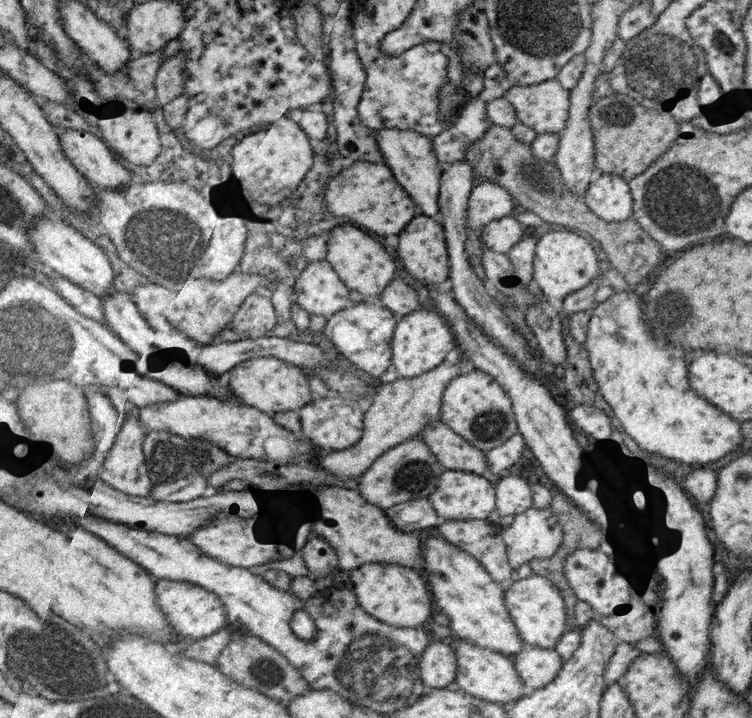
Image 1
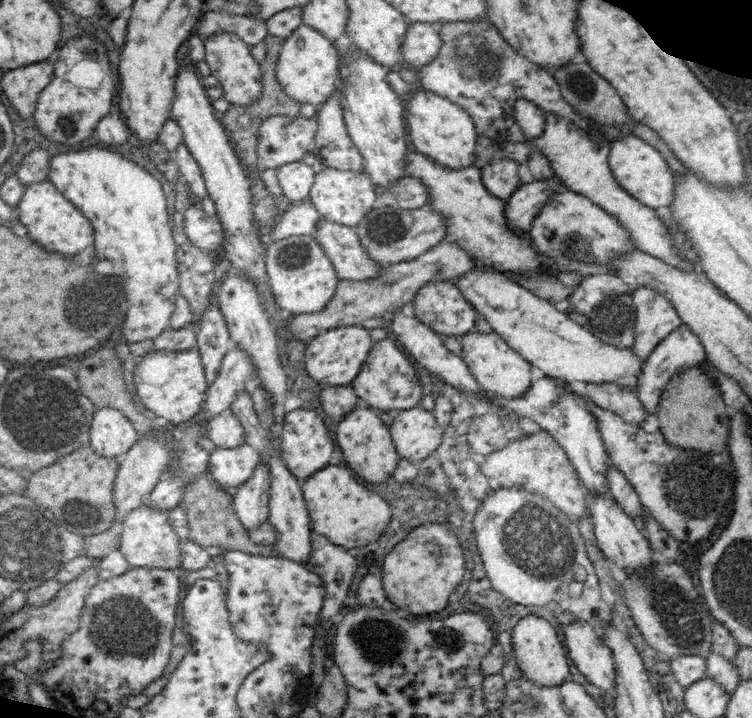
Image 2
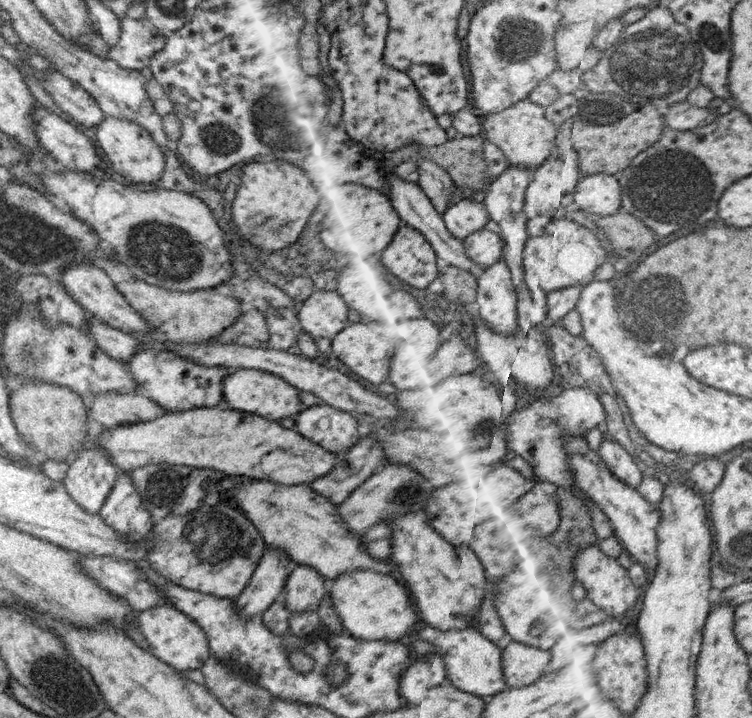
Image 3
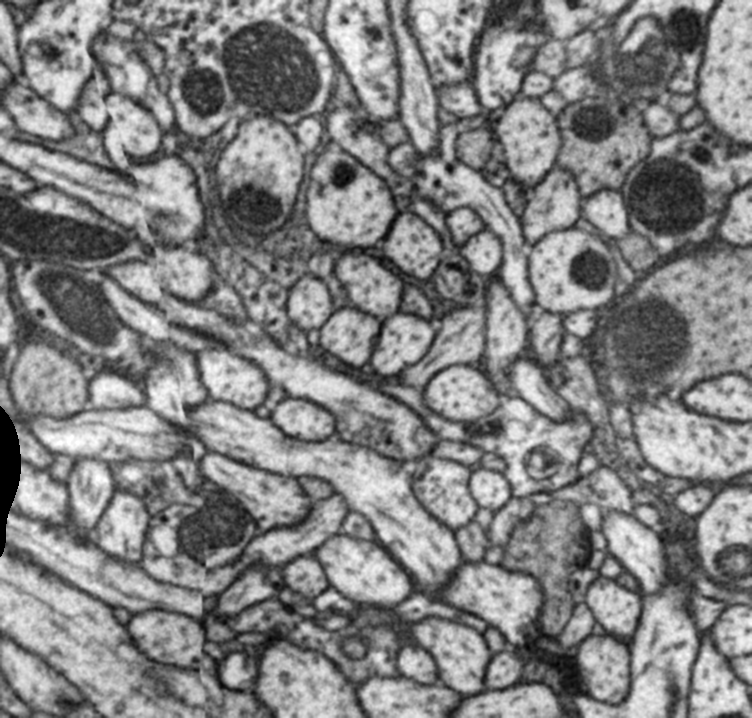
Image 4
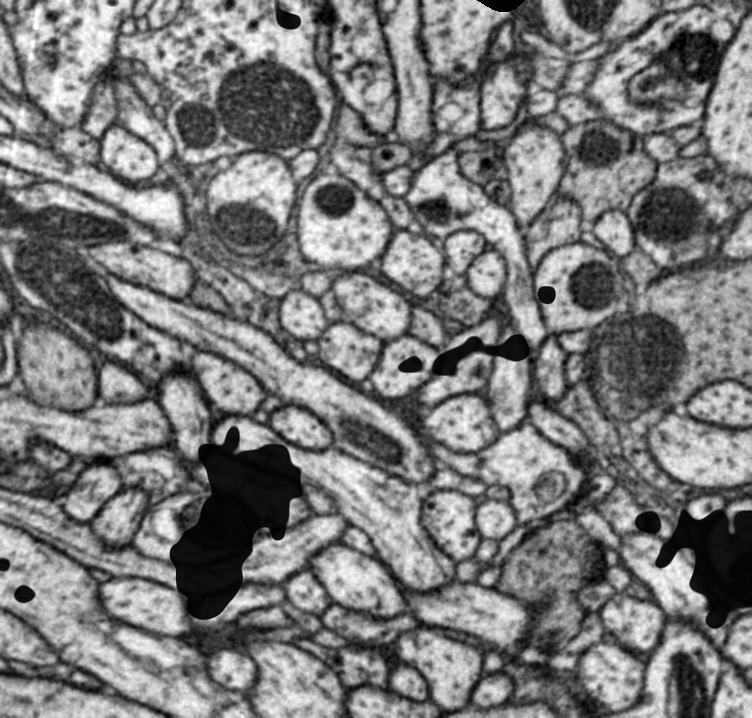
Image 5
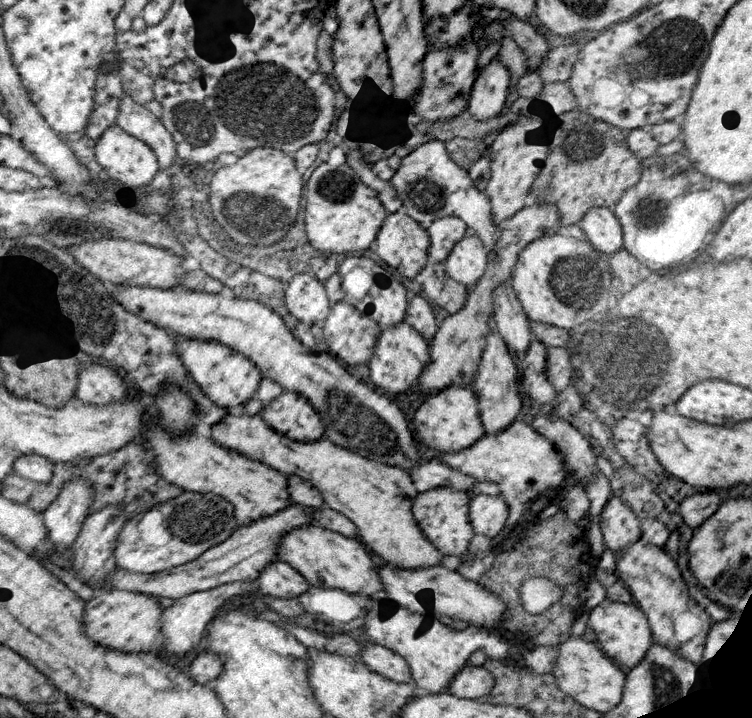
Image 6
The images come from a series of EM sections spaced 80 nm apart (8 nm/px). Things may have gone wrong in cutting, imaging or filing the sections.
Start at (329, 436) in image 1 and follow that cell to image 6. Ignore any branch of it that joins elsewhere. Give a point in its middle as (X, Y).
(293, 417)

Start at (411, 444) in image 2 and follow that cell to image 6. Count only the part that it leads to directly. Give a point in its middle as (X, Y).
(306, 296)

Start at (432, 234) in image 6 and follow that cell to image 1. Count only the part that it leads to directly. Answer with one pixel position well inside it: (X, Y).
(491, 202)

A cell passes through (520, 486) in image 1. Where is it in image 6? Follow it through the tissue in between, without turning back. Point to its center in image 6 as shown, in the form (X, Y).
(489, 515)

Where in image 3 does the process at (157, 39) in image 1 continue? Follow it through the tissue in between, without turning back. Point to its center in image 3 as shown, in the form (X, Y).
(139, 39)

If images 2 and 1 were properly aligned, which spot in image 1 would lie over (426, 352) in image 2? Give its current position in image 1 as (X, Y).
(335, 374)

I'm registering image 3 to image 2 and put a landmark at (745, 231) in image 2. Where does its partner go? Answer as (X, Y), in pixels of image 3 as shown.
(71, 608)

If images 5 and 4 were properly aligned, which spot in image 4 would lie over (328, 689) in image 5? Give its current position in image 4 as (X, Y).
(323, 674)

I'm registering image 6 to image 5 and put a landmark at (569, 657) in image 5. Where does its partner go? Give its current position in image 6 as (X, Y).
(557, 656)

